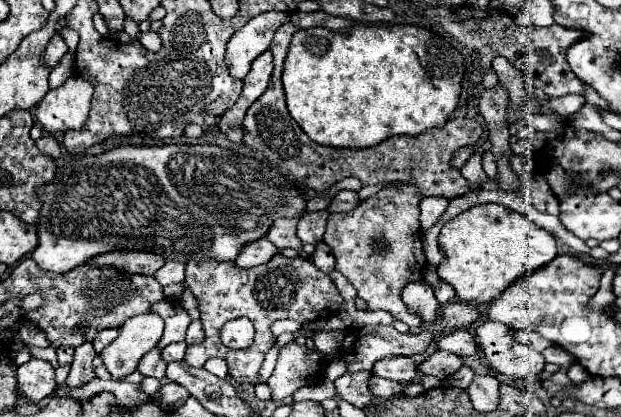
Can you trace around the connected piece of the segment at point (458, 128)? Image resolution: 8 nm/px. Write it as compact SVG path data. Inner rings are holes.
M283 24L273 38L271 52L273 52L273 76L269 82L269 88L263 92L263 96L251 104L247 110L245 122L243 122L243 142L265 156L265 160L277 168L287 178L293 176L293 182L303 184L315 192L323 192L331 188L335 182L355 176L363 182L363 186L369 184L381 184L381 182L407 182L413 184L417 190L421 190L421 196L445 196L445 198L457 198L473 190L469 182L461 176L457 168L451 166L453 154L461 146L473 146L483 134L483 128L477 120L469 118L453 118L441 128L429 128L417 136L393 136L373 148L365 150L349 150L341 148L341 154L337 148L321 146L313 142L301 126L289 116L285 94L281 86L281 72L283 62L289 52L289 44L293 38L295 26Z

